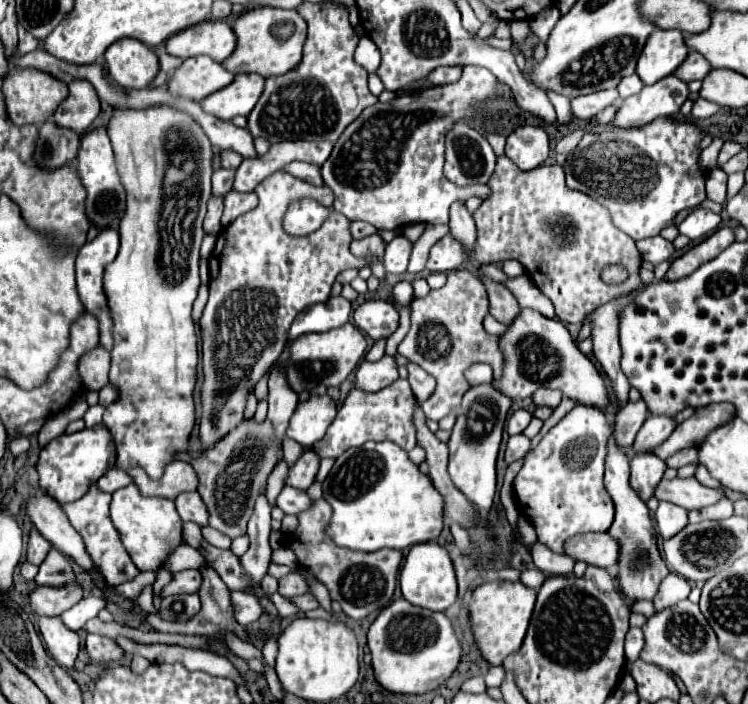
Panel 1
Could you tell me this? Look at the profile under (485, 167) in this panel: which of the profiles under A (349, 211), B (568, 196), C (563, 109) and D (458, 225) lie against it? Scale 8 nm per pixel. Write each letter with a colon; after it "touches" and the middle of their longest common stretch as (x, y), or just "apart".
A: touches (444, 160)
B: touches (492, 171)
C: apart
D: apart

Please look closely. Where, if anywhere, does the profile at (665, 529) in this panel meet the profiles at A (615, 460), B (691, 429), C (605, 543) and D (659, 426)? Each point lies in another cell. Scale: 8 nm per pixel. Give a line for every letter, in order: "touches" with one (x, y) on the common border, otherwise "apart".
A: touches (655, 526)
B: apart
C: apart
D: apart

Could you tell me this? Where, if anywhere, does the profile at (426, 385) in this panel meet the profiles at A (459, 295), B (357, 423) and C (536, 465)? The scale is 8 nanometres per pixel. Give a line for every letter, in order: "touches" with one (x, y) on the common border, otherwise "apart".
A: touches (427, 373)
B: touches (413, 390)
C: apart

